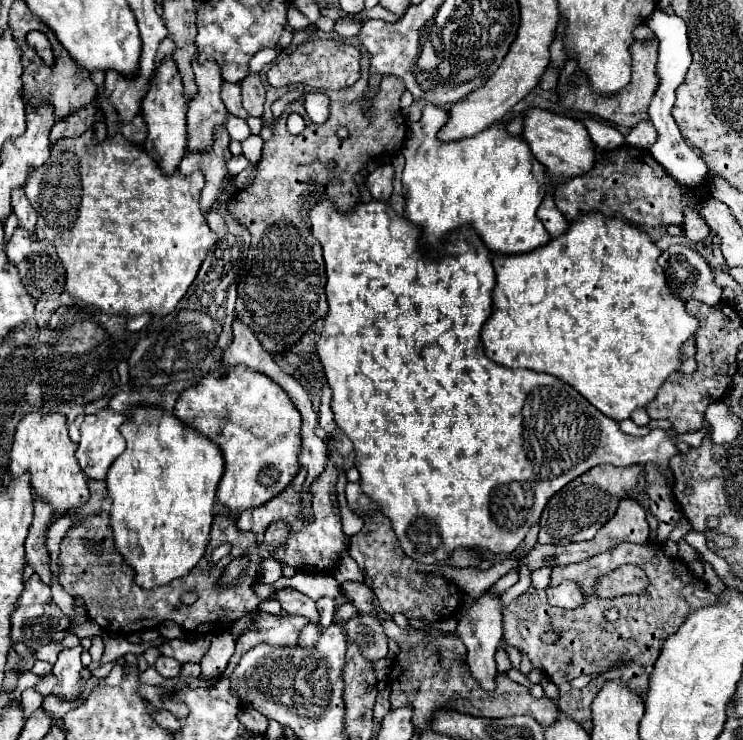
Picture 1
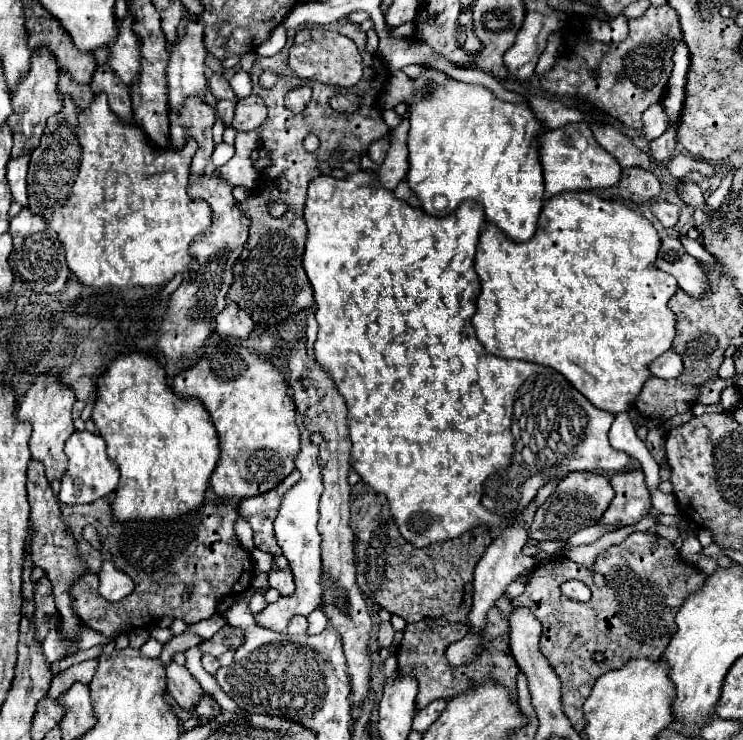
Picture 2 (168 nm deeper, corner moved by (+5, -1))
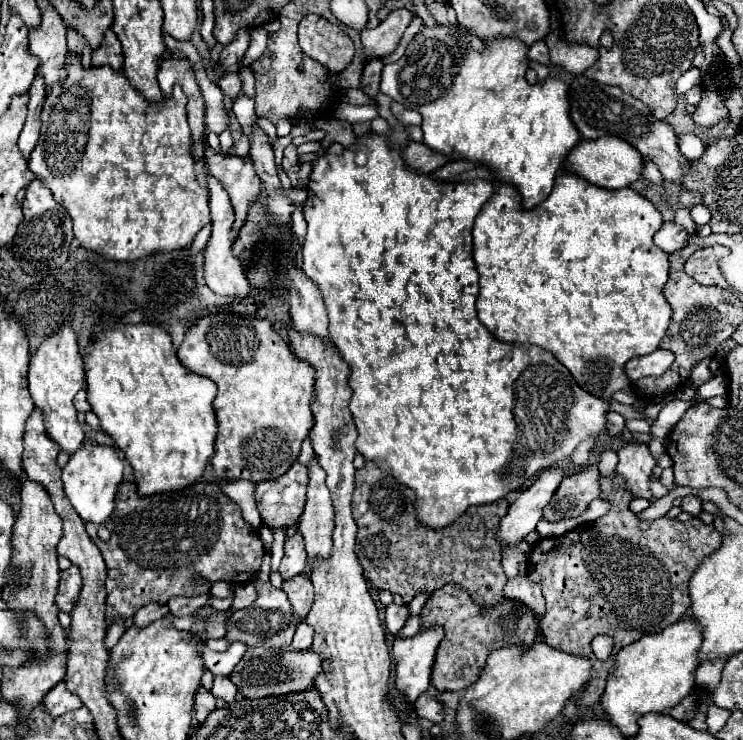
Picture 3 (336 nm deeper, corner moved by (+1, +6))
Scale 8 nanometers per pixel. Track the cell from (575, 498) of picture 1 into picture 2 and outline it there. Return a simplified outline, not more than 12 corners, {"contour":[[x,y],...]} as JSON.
{"contour":[[569,473],[537,509],[529,539],[563,539],[599,523],[607,477]]}

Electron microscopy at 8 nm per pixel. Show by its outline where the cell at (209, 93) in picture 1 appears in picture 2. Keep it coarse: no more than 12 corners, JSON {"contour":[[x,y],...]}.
{"contour":[[197,15],[167,65],[169,107],[207,89],[207,49]]}

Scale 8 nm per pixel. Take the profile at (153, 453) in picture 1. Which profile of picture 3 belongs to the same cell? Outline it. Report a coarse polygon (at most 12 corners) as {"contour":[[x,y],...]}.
{"contour":[[107,322],[83,362],[91,410],[137,494],[195,484],[215,382],[153,324]]}

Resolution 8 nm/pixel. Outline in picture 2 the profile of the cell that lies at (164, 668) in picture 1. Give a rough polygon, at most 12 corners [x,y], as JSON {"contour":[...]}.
{"contour":[[177,663],[167,665],[169,695],[193,713],[203,697],[197,679]]}

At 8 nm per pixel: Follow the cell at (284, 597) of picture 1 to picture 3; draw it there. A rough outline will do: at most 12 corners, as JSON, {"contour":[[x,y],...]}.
{"contour":[[303,538],[285,542],[285,556],[279,566],[283,580],[303,572],[307,554]]}

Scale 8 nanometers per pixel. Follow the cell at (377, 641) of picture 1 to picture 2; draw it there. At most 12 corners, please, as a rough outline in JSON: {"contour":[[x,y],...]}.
{"contour":[[381,623],[379,645],[391,647],[395,629],[391,623]]}

